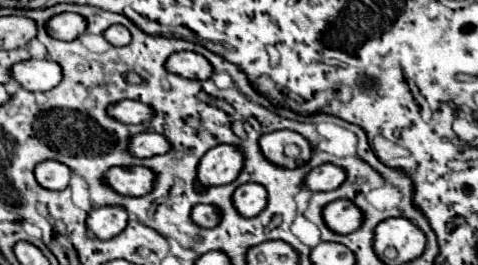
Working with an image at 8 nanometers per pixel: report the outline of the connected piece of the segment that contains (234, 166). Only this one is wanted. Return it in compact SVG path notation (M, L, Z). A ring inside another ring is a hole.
M217 145L209 149L197 167L197 181L205 187L227 185L241 173L243 157L233 145Z

